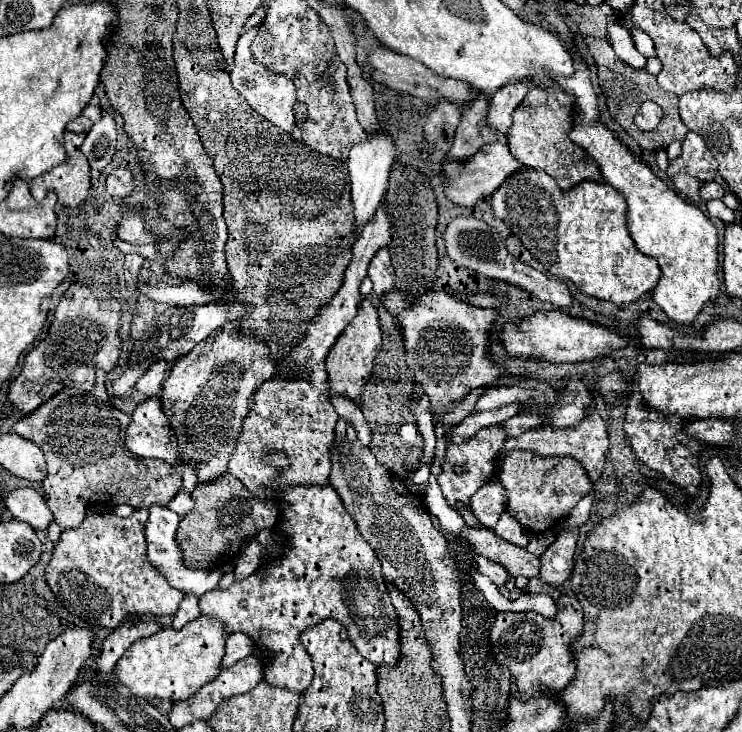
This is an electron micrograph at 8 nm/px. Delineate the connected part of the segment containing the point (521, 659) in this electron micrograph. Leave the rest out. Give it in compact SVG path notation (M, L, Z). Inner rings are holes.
M560 596L556 600L558 614L554 620L540 616L538 612L498 612L492 626L492 648L496 650L498 664L510 668L516 688L526 700L534 690L552 688L562 692L576 674L576 662L572 642L582 634L584 614L574 596Z

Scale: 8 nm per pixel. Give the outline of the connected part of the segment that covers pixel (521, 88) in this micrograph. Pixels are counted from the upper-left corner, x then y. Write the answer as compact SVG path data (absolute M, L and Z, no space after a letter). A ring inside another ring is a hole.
M528 82L504 86L496 90L496 94L492 96L486 120L488 120L488 126L498 132L498 136L502 138L508 136L508 130L512 126L512 112L524 100L526 92L528 92Z

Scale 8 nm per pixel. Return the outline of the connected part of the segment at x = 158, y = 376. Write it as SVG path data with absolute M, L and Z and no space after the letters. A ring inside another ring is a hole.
M166 360L154 362L146 370L146 374L136 382L136 390L142 392L144 396L156 396L156 394L160 394L162 380L166 378L166 368L168 368L168 362Z

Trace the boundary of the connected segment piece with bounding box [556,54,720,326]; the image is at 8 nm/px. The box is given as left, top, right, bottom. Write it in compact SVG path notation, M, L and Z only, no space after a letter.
M578 54L574 58L574 76L568 80L556 80L558 86L576 98L576 116L574 130L570 138L582 146L600 166L604 180L624 194L628 202L628 228L636 242L636 248L658 260L662 278L658 288L654 288L654 302L672 318L676 324L692 326L698 312L720 296L720 280L718 280L718 230L706 214L680 198L672 188L666 186L642 160L638 160L628 146L604 124L598 122L598 102L594 88L590 84L590 70L580 60Z

